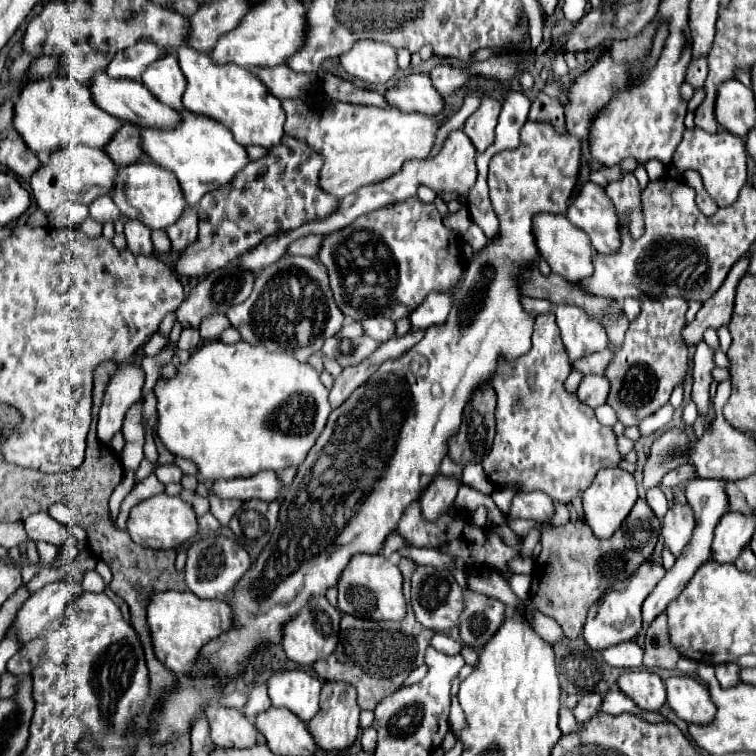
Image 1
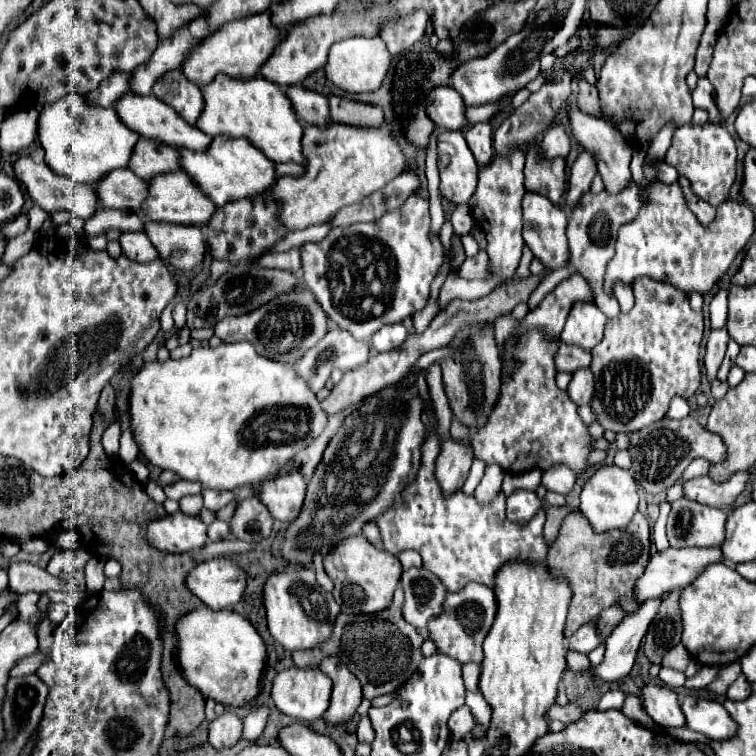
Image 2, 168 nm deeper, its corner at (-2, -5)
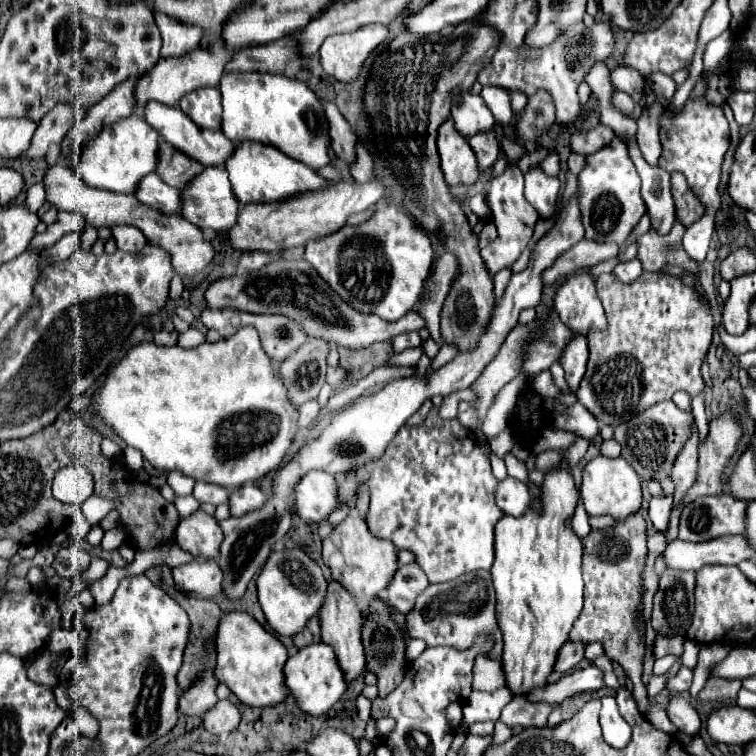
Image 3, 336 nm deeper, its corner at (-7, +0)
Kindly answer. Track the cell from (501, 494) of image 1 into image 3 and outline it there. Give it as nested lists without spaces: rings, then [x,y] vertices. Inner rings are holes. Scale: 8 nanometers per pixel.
[[[490,453],[490,467],[492,467],[492,473],[494,473],[494,477],[496,479],[506,479],[508,477],[508,473],[506,473],[506,465],[504,465],[504,459],[502,457],[498,457],[498,455],[494,455],[494,453]]]

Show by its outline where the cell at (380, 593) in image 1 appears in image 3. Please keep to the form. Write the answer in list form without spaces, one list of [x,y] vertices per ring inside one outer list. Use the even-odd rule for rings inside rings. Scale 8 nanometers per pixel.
[[[348,515],[332,529],[328,537],[324,537],[322,559],[332,573],[332,579],[340,581],[356,597],[356,601],[368,601],[376,595],[382,595],[392,579],[392,573],[398,569],[394,545],[374,537],[360,515]]]

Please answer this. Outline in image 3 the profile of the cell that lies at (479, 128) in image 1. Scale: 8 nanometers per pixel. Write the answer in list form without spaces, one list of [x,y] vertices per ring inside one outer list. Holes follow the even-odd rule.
[[[478,133],[470,137],[470,147],[474,149],[476,157],[478,157],[478,167],[480,169],[490,169],[494,165],[494,161],[498,159],[500,153],[500,143],[496,133]]]

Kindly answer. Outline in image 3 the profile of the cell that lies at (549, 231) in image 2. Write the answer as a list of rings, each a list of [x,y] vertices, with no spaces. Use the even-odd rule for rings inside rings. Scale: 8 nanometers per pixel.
[[[538,165],[528,169],[526,177],[526,199],[534,205],[542,219],[548,219],[556,213],[556,201],[560,191],[558,177],[548,177]]]

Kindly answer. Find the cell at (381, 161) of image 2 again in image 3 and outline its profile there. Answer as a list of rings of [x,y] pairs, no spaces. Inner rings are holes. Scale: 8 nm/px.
[[[374,177],[364,185],[350,185],[346,181],[336,181],[330,189],[322,189],[318,193],[302,195],[294,199],[290,207],[278,207],[276,203],[268,205],[244,205],[240,211],[240,221],[226,231],[226,239],[234,249],[242,251],[266,251],[266,253],[284,253],[294,247],[304,247],[312,239],[326,237],[328,233],[336,233],[342,229],[350,215],[362,213],[374,203],[378,203],[384,195],[384,189]]]

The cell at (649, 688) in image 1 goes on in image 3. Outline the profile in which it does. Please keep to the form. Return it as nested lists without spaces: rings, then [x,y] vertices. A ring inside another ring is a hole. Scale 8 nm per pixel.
[[[680,695],[672,697],[668,707],[666,707],[666,713],[668,713],[670,721],[678,727],[678,731],[692,735],[692,737],[698,735],[702,721],[700,721],[696,709],[684,697],[680,697]]]

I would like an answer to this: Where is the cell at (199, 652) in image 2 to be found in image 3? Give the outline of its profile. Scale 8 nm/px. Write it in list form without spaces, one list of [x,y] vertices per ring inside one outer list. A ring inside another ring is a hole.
[[[226,611],[220,617],[216,631],[218,667],[216,677],[226,683],[230,691],[250,707],[274,707],[282,703],[290,693],[284,685],[284,663],[288,659],[286,647],[268,633],[252,615],[242,611]]]

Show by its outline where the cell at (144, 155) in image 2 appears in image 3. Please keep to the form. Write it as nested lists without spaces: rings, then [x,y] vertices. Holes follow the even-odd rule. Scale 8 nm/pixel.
[[[160,141],[160,163],[156,173],[166,185],[182,189],[184,185],[188,185],[188,181],[192,181],[192,177],[200,175],[202,171],[204,171],[204,165],[190,159],[170,143]]]

